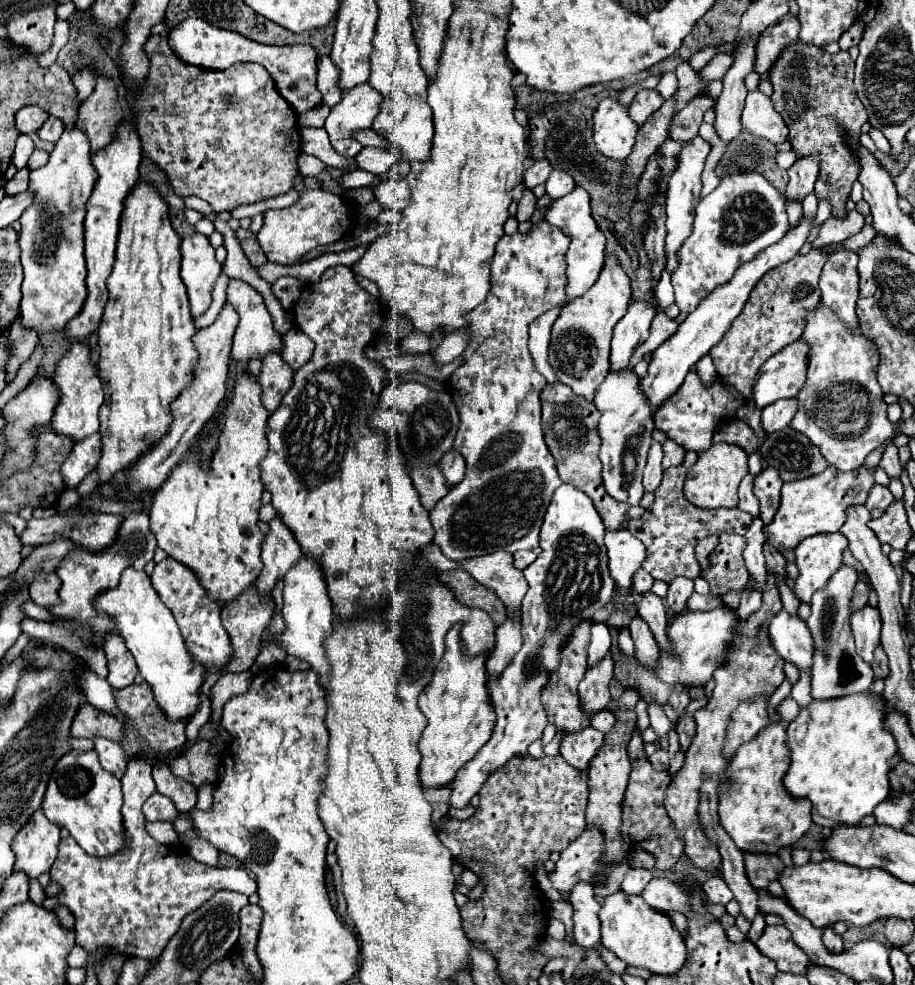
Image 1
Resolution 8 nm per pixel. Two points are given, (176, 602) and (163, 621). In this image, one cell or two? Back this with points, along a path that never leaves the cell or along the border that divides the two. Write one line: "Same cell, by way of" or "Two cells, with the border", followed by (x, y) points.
Two cells, with the border (150, 576), (152, 587), (160, 594), (161, 600), (173, 613), (192, 661), (205, 667), (205, 669)

